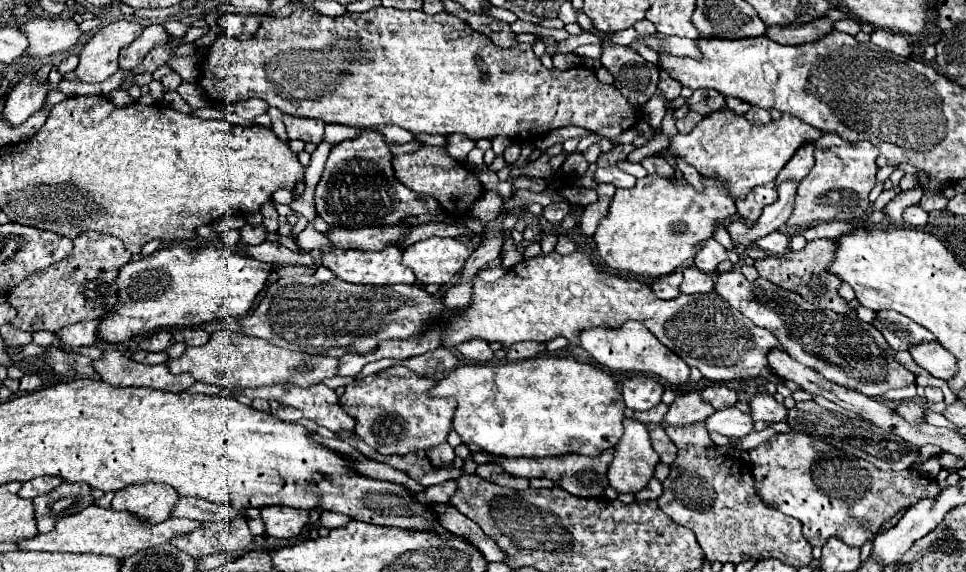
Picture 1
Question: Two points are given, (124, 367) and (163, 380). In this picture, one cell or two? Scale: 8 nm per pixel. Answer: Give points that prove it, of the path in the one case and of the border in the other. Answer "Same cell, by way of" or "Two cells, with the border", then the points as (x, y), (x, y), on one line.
Same cell, by way of (155, 376), (158, 381)

